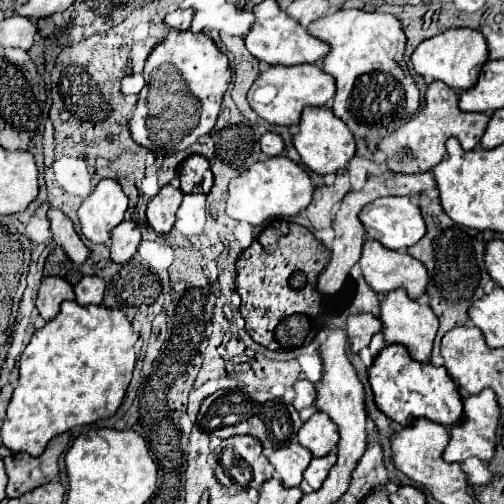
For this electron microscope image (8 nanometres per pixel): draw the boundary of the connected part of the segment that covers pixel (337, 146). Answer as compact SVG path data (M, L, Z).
M306 107L302 111L302 119L300 119L298 127L300 127L300 131L298 131L298 135L294 135L294 147L300 153L300 157L308 169L312 169L318 175L340 173L340 171L348 169L350 159L356 155L356 141L342 119L338 119L326 107Z

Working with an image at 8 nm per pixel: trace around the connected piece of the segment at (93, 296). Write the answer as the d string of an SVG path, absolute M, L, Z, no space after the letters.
M86 275L74 285L76 301L80 305L100 305L104 299L104 289L106 289L106 283L102 277Z

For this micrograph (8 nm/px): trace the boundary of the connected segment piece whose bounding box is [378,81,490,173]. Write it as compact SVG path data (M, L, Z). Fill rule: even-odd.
M434 81L428 85L426 91L426 105L398 131L394 131L390 137L384 137L380 141L380 151L386 153L386 165L390 171L398 173L424 173L434 169L442 157L444 157L444 143L450 137L456 137L460 145L470 151L480 143L480 137L484 135L490 113L466 113L458 107L460 95L446 87L442 81Z

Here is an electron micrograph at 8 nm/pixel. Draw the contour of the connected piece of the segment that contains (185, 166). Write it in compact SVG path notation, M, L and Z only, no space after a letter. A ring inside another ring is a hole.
M190 155L180 165L178 165L178 177L180 177L180 189L184 193L210 193L214 177L206 157Z

